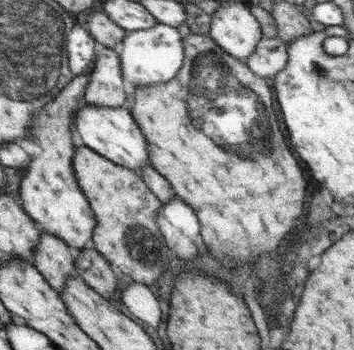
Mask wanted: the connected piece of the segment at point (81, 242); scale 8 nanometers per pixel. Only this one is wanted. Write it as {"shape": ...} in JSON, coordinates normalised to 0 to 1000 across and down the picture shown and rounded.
{"shape":[[[254,211],[212,217],[155,274],[150,291],[110,314],[90,340],[85,397],[110,420],[116,437],[88,451],[68,474],[71,494],[59,509],[54,563],[65,597],[93,623],[110,654],[175,683],[192,703],[234,714],[246,689],[260,680],[274,629],[240,554],[229,549],[203,480],[203,454],[215,423],[201,400],[201,346],[206,314],[237,277]]]}

